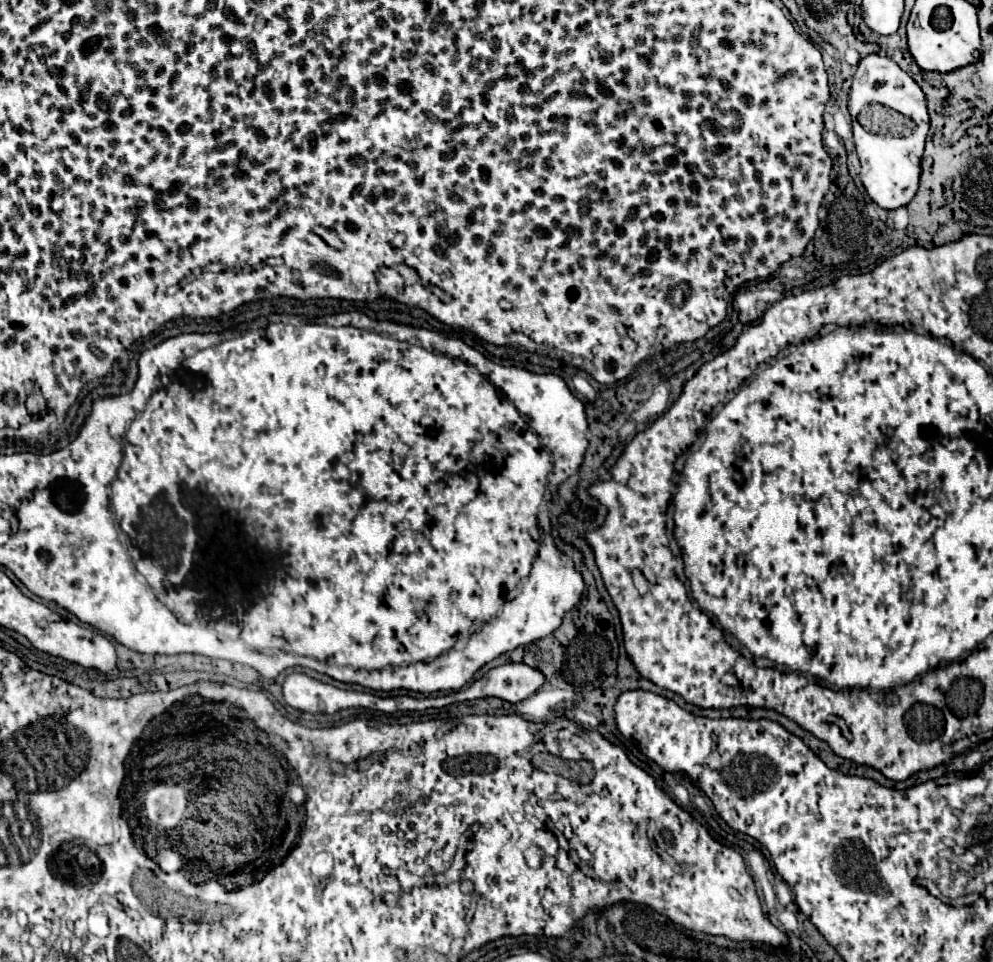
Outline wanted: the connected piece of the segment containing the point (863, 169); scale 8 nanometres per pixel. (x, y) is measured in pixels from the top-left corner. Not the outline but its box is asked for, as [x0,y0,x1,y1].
[848,54,930,210]

